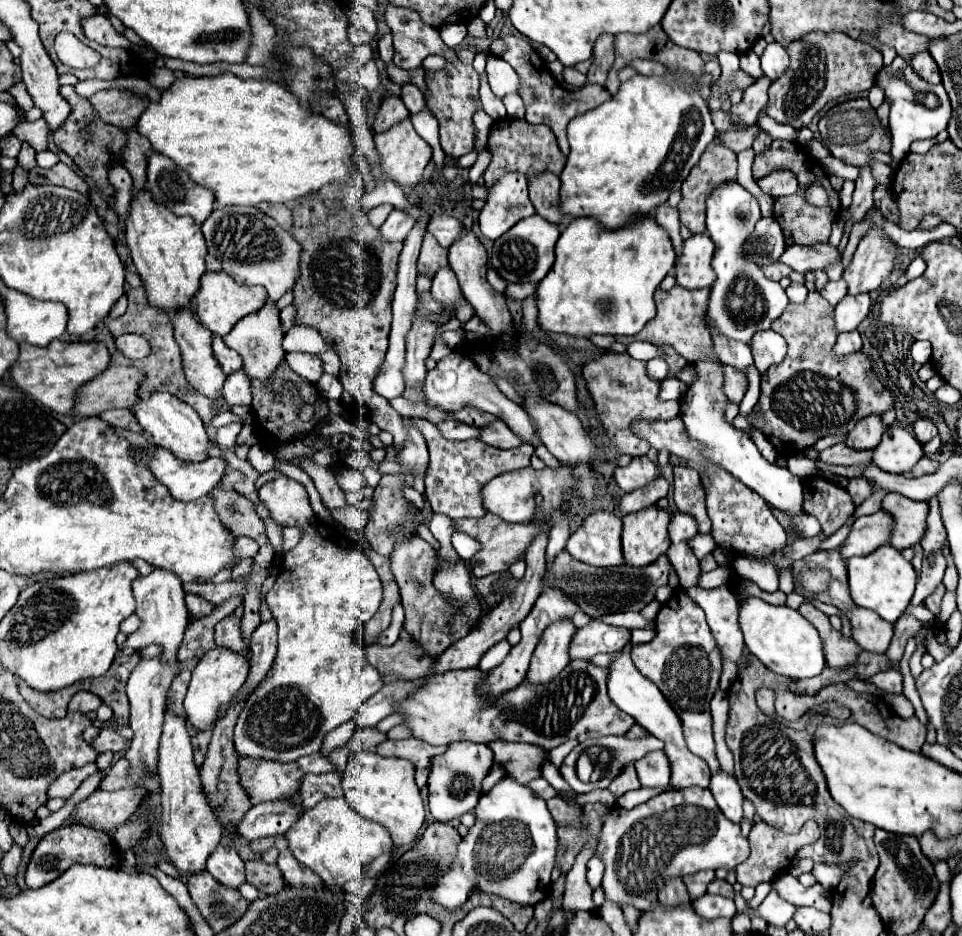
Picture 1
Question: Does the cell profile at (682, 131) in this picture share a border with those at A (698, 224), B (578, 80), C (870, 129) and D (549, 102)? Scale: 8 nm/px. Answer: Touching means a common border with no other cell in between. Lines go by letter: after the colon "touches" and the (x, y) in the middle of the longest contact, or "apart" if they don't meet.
A: touches (695, 163)
B: apart
C: apart
D: touches (577, 116)

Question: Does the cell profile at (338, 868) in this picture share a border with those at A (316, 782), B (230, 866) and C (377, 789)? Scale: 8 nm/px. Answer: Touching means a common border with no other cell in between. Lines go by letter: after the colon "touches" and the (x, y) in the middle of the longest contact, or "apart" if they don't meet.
A: touches (322, 800)
B: apart
C: touches (370, 820)

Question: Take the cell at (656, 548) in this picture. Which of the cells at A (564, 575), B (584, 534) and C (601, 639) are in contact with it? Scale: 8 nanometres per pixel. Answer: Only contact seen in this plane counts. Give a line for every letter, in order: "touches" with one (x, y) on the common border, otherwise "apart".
A: touches (644, 566)
B: touches (620, 541)
C: apart

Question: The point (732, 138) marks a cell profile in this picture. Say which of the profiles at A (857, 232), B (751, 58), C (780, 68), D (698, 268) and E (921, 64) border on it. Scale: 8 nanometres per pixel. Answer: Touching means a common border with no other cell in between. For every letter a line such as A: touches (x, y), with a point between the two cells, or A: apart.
A: apart
B: apart
C: apart
D: apart
E: apart

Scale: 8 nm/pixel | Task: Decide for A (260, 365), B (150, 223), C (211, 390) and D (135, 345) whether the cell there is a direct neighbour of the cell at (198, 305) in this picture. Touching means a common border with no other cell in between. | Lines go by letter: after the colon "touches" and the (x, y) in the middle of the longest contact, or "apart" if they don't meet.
A: touches (243, 317)
B: touches (197, 289)
C: touches (200, 322)
D: apart

